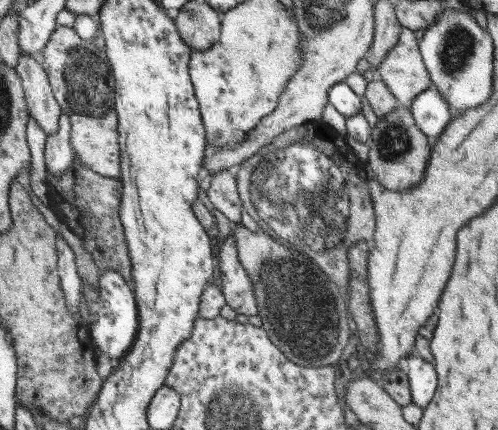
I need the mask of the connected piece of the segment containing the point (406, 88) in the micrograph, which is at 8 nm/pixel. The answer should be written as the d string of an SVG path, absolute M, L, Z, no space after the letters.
M401 27L394 46L386 52L386 56L378 64L375 74L386 85L390 93L392 93L398 106L402 106L405 109L410 108L412 99L418 93L432 86L430 77L428 77L428 71L424 68L414 33L404 27Z

